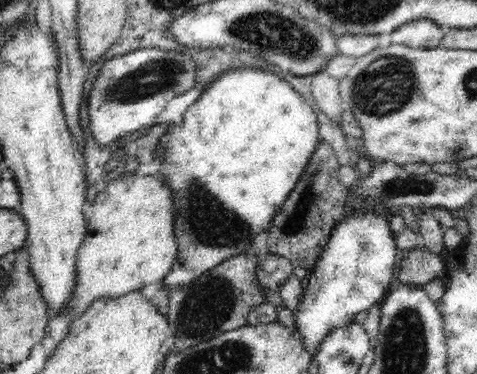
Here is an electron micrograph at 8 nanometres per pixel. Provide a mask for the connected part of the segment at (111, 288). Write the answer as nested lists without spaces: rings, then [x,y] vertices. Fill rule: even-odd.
[[[136,172],[125,173],[111,180],[95,197],[86,231],[77,250],[77,283],[73,295],[61,313],[50,315],[41,340],[48,356],[68,334],[73,319],[86,312],[94,300],[104,296],[124,296],[160,282],[170,272],[178,254],[172,192],[156,174],[139,176]]]

